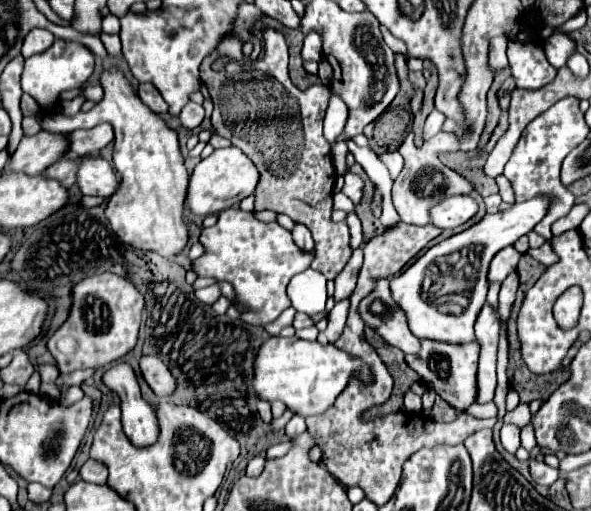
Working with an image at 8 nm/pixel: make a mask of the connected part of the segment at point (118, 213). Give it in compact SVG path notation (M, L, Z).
M118 70L104 72L100 82L104 88L104 98L90 112L80 111L70 118L56 112L42 114L38 116L40 126L48 132L72 132L93 128L97 120L110 122L116 134L112 160L116 172L120 174L120 184L118 190L106 200L104 214L112 230L126 244L140 250L154 250L164 258L172 258L174 254L182 252L188 240L188 230L182 218L188 172L180 154L178 136L158 114L140 102L130 82Z

